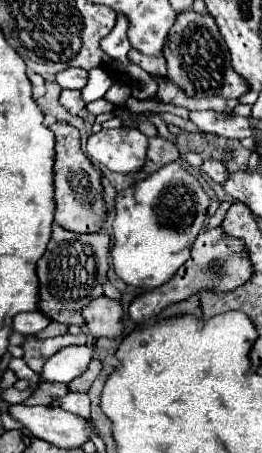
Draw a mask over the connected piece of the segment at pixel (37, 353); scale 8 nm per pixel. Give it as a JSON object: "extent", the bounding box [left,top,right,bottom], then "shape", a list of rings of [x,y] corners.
{"extent":[22,334,86,372],"shape":[[[64,334],[64,336],[56,336],[56,338],[48,338],[48,340],[38,340],[34,336],[26,336],[26,342],[22,344],[24,348],[24,362],[34,370],[40,372],[44,362],[54,356],[56,352],[60,352],[66,346],[82,346],[86,344],[86,336],[78,334]]]}

